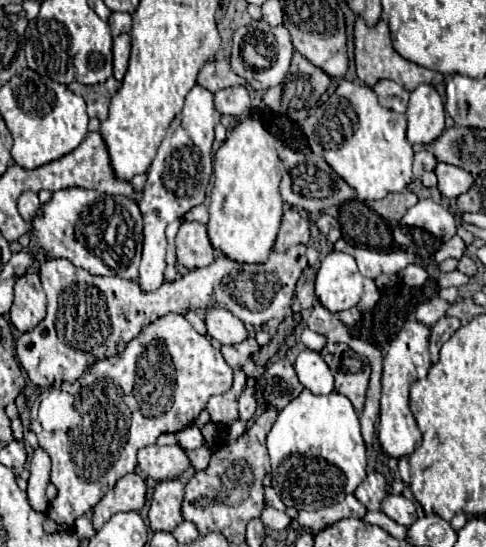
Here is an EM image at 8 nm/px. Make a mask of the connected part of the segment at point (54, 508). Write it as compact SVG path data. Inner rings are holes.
M166 314L166 316L160 316L160 318L156 318L154 322L146 324L146 326L142 328L142 332L126 344L126 348L124 348L122 354L110 356L110 358L106 358L106 360L94 362L94 364L82 374L82 378L78 378L76 382L62 382L60 388L44 390L44 392L36 398L36 404L32 406L30 430L38 436L40 446L50 454L50 460L52 460L52 478L50 478L50 480L52 480L52 484L58 488L58 496L50 502L48 516L50 516L52 520L56 520L58 530L72 530L72 528L74 528L74 520L76 520L78 516L86 514L88 510L92 510L92 508L96 506L96 502L116 484L118 478L122 478L124 474L134 472L134 468L138 466L136 454L138 454L140 448L144 448L144 446L148 446L148 444L156 444L158 436L164 434L164 432L178 432L178 430L190 426L190 424L198 418L200 410L206 408L206 402L210 400L210 396L214 396L214 394L224 394L224 392L230 390L230 386L232 386L232 368L226 364L222 352L220 352L218 348L214 348L214 346L206 340L206 336L198 334L198 332L192 328L192 324L190 324L182 314Z

